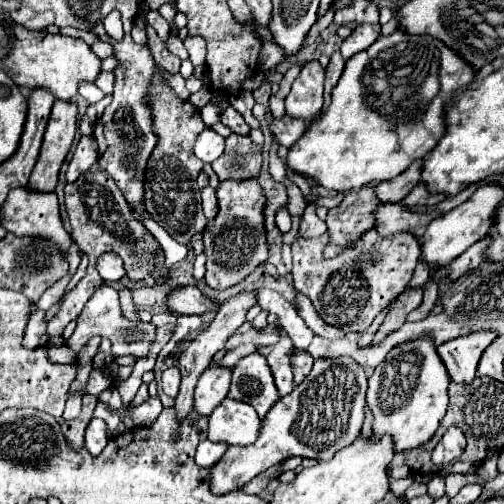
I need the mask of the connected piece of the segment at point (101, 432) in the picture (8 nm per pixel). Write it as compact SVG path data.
M93 418L85 430L85 448L89 450L89 454L99 456L101 450L107 446L107 436L105 436L105 422Z

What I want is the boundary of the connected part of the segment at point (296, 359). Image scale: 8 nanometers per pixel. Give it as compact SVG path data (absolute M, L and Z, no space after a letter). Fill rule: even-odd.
M295 352L291 356L291 364L293 364L293 370L295 370L295 384L301 384L303 378L313 368L313 356L309 352Z

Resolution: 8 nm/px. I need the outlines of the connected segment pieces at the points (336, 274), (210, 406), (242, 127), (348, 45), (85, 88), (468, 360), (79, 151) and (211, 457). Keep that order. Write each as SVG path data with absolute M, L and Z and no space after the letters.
M371 228L353 244L353 248L347 248L337 258L325 260L323 248L327 242L329 234L325 232L323 236L311 240L299 238L291 246L293 286L313 302L317 314L329 326L341 328L343 332L363 332L369 328L373 318L409 284L421 252L419 240L409 232L397 232L391 238L381 238L375 228Z
M207 368L195 388L195 412L209 416L225 398L231 384L229 368Z
M227 106L227 110L221 114L221 122L231 130L231 132L235 132L235 134L249 134L249 126L245 124L245 120L243 120L243 116L233 108L233 106Z
M361 24L353 30L353 34L347 40L343 40L339 50L343 58L349 60L353 54L369 48L379 36L381 36L381 24Z
M79 82L79 94L81 94L89 104L95 104L97 100L101 100L101 98L105 96L93 82Z
M473 332L469 336L461 336L437 346L449 380L457 384L469 384L469 380L475 378L481 354L495 338L495 332Z
M81 136L75 154L67 168L67 182L75 182L85 170L89 170L97 162L97 144L93 136Z
M203 440L197 448L197 456L195 456L195 462L201 466L201 468L211 468L221 456L223 452L227 450L227 444L215 444L215 442L209 442L209 440Z

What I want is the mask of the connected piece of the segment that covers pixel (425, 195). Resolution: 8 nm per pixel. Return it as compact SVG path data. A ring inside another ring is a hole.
M417 184L417 186L401 200L401 204L403 204L405 208L411 208L411 206L415 206L415 204L435 206L435 204L439 204L439 202L443 202L443 200L445 200L445 194L431 196L431 194L427 192L427 186L425 186L425 184Z

